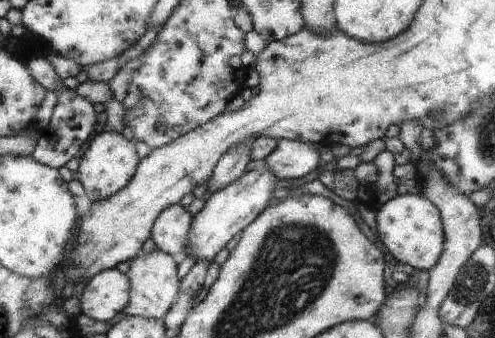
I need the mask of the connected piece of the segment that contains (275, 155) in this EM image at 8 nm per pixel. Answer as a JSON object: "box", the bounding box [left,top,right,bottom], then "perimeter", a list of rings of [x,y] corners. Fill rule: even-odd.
{"box":[264,140,322,180],"perimeter":[[[276,140],[275,147],[266,158],[264,166],[279,180],[300,178],[311,170],[318,170],[322,162],[318,152],[300,141]]]}

